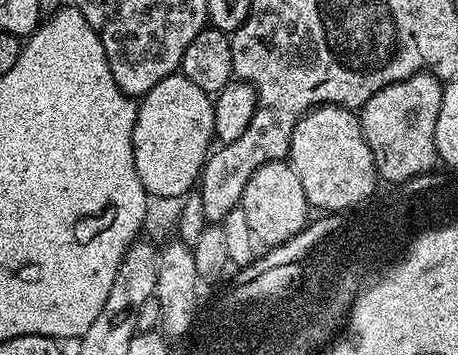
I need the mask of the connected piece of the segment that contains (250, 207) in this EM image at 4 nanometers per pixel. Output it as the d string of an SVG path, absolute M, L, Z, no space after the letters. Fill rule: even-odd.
M289 162L265 163L252 173L252 181L244 185L244 197L240 206L248 216L248 226L255 240L263 243L263 248L271 249L281 245L304 230L311 218L312 208L304 197L300 177L290 167Z

